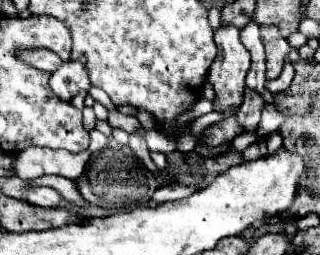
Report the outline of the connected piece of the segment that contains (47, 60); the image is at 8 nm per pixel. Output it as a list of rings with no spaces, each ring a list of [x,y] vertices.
[[[33,49],[29,53],[19,53],[19,55],[25,61],[29,61],[29,63],[33,63],[45,71],[53,71],[53,69],[57,69],[57,65],[61,65],[61,59],[55,53],[49,53],[47,49]]]

